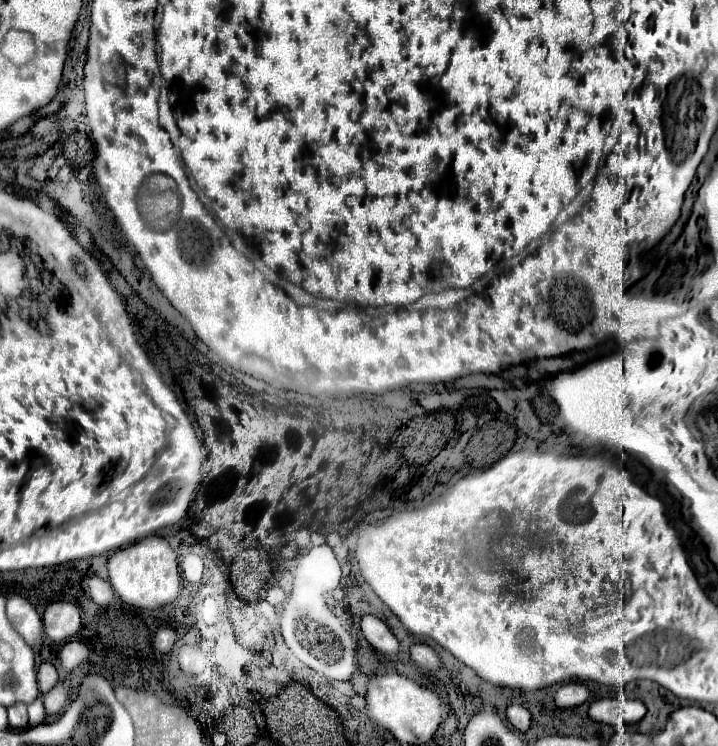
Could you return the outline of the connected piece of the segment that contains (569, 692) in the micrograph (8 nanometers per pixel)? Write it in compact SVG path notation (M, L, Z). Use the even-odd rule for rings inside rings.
M568 683L568 685L558 687L558 691L554 693L554 703L560 709L568 709L568 707L582 705L588 697L590 697L590 691L588 691L586 685L582 685L582 683Z

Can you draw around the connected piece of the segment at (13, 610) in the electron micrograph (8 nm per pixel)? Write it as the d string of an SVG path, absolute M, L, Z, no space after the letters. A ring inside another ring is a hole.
M10 597L8 605L8 619L12 621L12 625L16 627L16 631L22 635L22 639L32 645L34 649L42 647L42 637L44 637L44 627L40 621L40 615L36 613L36 609L32 607L30 601L26 601L24 597Z

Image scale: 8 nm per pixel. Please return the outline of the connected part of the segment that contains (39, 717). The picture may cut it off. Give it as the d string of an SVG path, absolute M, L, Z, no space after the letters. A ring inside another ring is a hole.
M42 695L28 705L28 717L30 717L30 725L36 727L36 725L42 725L44 719L48 717L46 715L46 709L44 709L44 703L42 703Z

